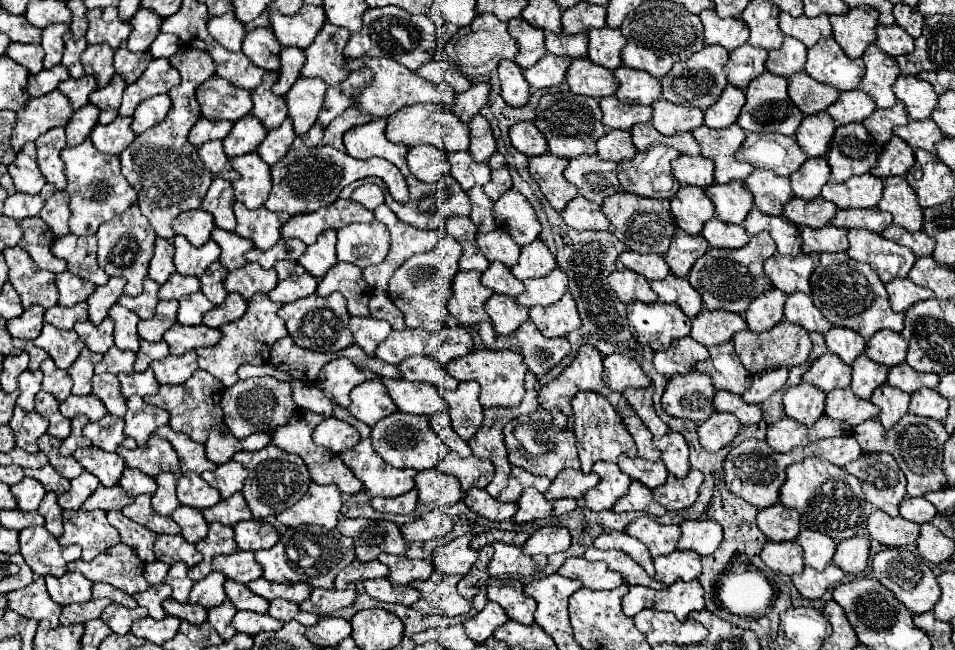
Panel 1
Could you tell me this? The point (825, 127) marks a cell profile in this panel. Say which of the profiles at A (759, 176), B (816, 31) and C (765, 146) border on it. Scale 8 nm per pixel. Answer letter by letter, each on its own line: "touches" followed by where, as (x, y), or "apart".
A: apart
B: apart
C: touches (800, 148)

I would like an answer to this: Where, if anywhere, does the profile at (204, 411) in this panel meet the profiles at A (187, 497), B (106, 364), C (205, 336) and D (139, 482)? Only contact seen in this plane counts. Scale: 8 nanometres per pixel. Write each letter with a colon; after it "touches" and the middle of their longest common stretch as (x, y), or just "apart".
A: apart
B: apart
C: apart
D: apart

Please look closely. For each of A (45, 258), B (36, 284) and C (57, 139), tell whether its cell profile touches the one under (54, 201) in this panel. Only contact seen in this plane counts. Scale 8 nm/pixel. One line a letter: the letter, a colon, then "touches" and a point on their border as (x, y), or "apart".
A: touches (47, 225)
B: apart
C: touches (54, 186)

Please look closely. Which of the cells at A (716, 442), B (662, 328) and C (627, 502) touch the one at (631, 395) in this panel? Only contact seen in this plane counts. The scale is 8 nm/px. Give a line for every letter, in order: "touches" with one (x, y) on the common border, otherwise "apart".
A: apart
B: apart
C: apart

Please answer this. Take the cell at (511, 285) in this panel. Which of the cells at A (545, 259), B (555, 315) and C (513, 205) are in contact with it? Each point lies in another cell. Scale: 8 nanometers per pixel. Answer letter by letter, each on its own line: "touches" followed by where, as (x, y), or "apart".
A: touches (514, 275)
B: apart
C: apart

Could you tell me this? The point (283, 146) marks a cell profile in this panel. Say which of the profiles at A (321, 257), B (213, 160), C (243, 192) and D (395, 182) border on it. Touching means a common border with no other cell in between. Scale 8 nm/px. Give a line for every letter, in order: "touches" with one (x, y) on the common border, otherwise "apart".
A: apart
B: apart
C: touches (262, 159)
D: touches (282, 158)

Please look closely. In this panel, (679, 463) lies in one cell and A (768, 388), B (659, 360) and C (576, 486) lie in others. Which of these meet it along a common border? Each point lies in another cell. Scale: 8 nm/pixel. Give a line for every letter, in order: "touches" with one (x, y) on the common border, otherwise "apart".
A: apart
B: apart
C: apart

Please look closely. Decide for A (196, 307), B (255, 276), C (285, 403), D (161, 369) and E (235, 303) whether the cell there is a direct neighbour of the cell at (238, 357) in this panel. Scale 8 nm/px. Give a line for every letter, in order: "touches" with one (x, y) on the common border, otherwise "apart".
A: apart
B: touches (258, 292)
C: touches (232, 385)
D: touches (196, 359)
E: touches (235, 319)

